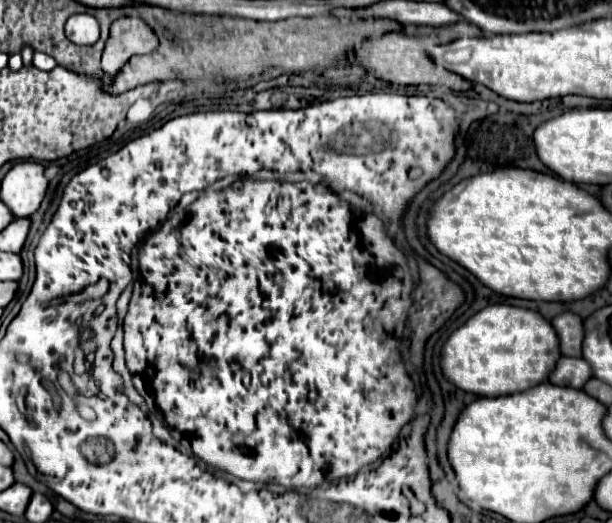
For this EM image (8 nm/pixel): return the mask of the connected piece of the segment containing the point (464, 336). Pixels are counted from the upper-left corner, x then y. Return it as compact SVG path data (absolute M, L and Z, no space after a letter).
M488 305L448 337L440 351L440 367L458 389L496 397L542 383L558 357L558 337L540 313L512 305Z

